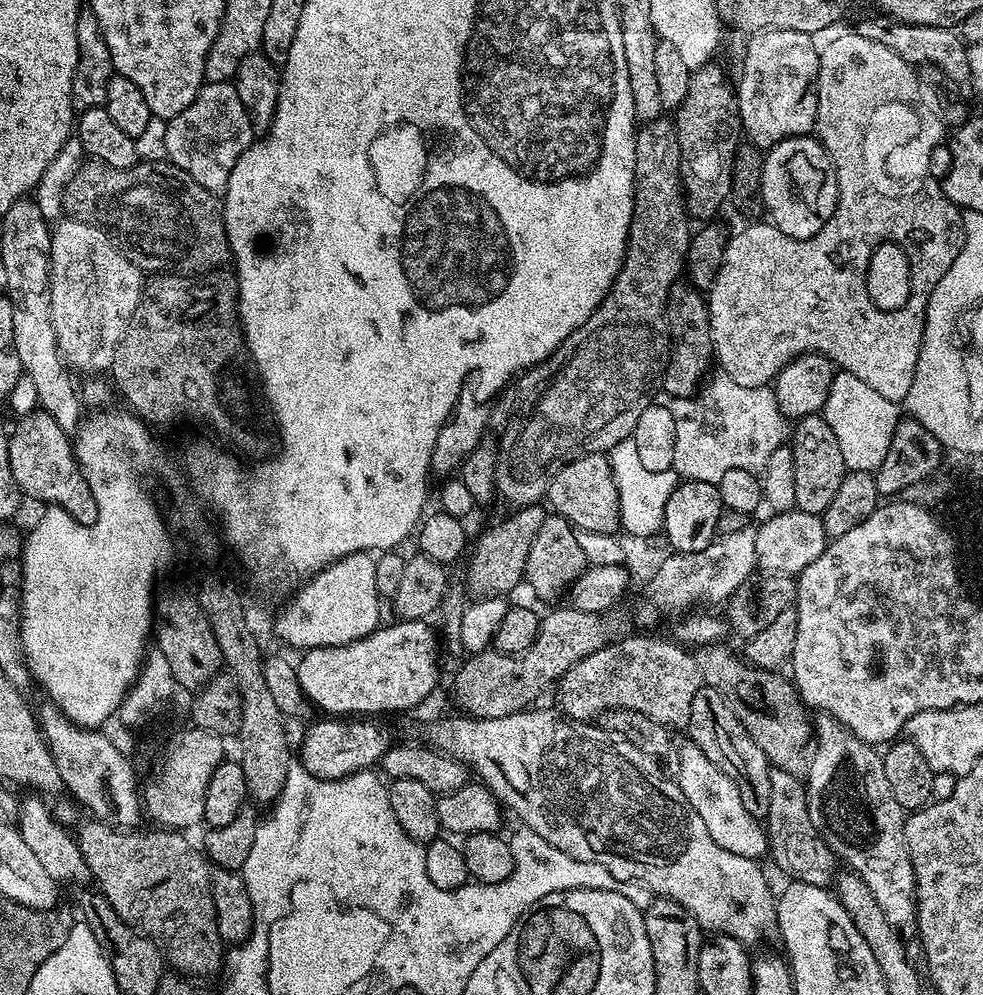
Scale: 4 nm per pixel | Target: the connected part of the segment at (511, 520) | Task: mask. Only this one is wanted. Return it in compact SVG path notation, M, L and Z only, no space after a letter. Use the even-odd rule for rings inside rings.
M540 506L515 509L501 524L488 528L480 537L475 537L467 557L468 569L464 572L464 580L473 593L473 597L502 596L515 590L524 580L526 558L530 554L530 546L534 546L534 534L538 534L546 512ZM472 552L472 557L471 556Z

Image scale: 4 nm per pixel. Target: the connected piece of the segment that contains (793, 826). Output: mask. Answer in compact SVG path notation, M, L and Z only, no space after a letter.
M773 766L770 767L770 810L766 817L766 831L770 857L789 876L789 881L813 884L819 888L833 883L838 861L832 845L820 837L814 822L810 822L805 781Z

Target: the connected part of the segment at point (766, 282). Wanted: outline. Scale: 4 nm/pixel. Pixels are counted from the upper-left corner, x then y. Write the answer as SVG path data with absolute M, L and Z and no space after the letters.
M859 31L844 32L836 36L828 45L819 49L820 69L816 75L816 127L815 135L818 137L828 156L832 160L832 169L836 171L836 185L838 198L834 214L807 240L790 238L782 234L775 224L752 222L749 228L733 235L726 246L726 254L722 258L722 266L718 270L716 280L707 293L708 317L710 318L710 338L712 339L712 354L719 371L729 376L738 386L747 388L762 388L773 383L773 380L783 368L796 356L808 353L819 353L831 362L837 369L854 374L870 390L882 394L884 400L893 402L907 401L910 394L912 379L918 366L920 347L924 337L924 312L928 309L930 294L938 282L942 282L942 274L954 266L960 248L964 244L964 222L961 209L946 198L941 181L932 177L932 155L944 136L944 128L940 125L941 117L934 111L931 103L924 101L925 93L922 91L918 79L918 72L913 65L908 64L894 50L886 50L878 42L870 42L870 38L862 38Z

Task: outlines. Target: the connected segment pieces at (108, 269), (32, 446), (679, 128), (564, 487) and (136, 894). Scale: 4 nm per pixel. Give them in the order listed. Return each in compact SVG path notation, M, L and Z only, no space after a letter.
M64 218L51 229L51 234L48 257L52 269L48 275L48 289L50 322L54 326L56 349L69 369L92 372L88 374L107 373L114 358L114 350L118 350L118 342L122 342L126 326L140 301L140 293L144 291L145 277L134 262L125 258L124 253L101 228Z
M37 410L15 421L16 429L11 429L8 437L8 461L10 474L16 487L25 497L41 500L44 506L63 508L79 524L92 524L98 518L98 502L80 473L76 463L74 446L69 435L50 418L50 414Z
M705 66L692 72L690 90L686 90L683 104L674 112L676 141L680 151L680 178L684 182L684 206L693 221L708 222L732 195L732 163L734 154L742 143L740 113L736 109L736 93L733 85L724 81L720 68Z
M591 452L579 455L561 469L560 467L552 474L552 480L544 492L546 502L552 506L551 511L555 515L566 518L572 527L582 530L594 530L594 534L617 535L621 531L620 526L620 503L618 502L617 486L613 481L611 459L605 453Z
M95 818L89 819L89 824L81 823L78 828L78 843L82 850L82 858L86 858L86 864L93 881L97 880L99 891L104 893L104 897L114 906L116 913L124 919L124 923L137 929L146 936L152 937L157 943L162 944L162 950L165 954L167 963L177 973L187 975L192 978L204 978L223 969L226 958L226 946L217 930L216 911L213 904L212 890L212 866L207 855L196 845L196 847L185 837L185 833L178 830L169 830L165 828L156 828L154 832L140 832L141 830L117 830L111 823Z

